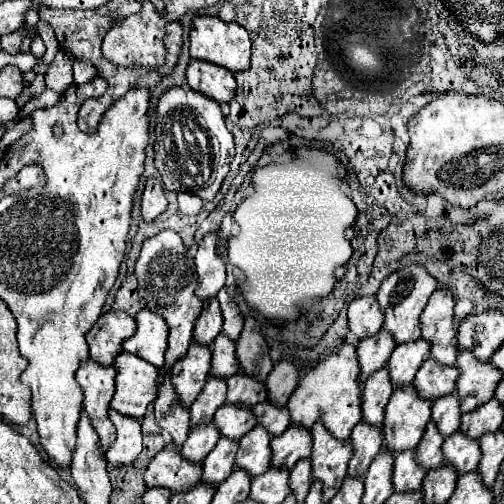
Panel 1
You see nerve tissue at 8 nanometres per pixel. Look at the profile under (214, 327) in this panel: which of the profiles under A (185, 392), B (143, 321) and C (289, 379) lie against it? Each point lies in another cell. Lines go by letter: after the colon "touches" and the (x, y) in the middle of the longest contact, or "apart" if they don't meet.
A: touches (201, 343)
B: apart
C: apart

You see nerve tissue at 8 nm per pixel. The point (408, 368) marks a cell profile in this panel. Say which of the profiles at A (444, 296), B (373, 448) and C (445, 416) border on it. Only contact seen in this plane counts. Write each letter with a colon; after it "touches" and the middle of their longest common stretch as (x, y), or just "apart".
A: touches (428, 343)
B: apart
C: apart

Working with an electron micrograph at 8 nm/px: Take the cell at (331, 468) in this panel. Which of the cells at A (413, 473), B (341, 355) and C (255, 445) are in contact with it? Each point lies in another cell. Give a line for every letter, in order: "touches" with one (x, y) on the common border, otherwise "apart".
A: apart
B: touches (328, 431)
C: apart

